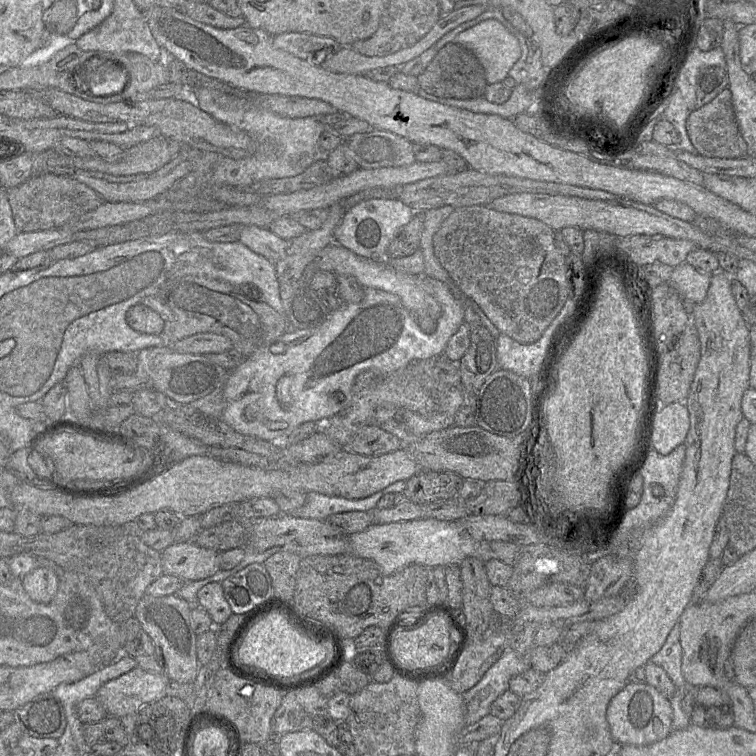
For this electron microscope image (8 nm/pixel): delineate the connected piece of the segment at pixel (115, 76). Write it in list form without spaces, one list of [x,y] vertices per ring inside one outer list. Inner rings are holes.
[[[91,59],[84,66],[87,67],[81,76],[80,88],[90,91],[94,96],[115,94],[121,91],[127,82],[126,70],[114,61]]]

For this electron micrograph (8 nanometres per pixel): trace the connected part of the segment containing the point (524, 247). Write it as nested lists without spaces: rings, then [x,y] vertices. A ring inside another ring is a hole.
[[[489,206],[454,208],[433,236],[434,253],[456,289],[475,301],[500,333],[521,344],[537,341],[569,298],[565,257],[554,243],[554,230],[543,222],[498,212]]]

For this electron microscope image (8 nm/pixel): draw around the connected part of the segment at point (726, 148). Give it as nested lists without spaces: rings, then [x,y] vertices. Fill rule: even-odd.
[[[727,87],[712,101],[695,109],[686,122],[688,137],[698,154],[705,157],[736,159],[749,155],[734,114],[732,93]]]

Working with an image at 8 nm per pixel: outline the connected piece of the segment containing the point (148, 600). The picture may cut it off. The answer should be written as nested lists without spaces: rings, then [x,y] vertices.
[[[144,594],[134,612],[142,631],[152,639],[155,655],[169,681],[193,683],[197,676],[200,664],[196,653],[197,635],[191,627],[191,609],[192,605],[177,595],[155,597]]]

